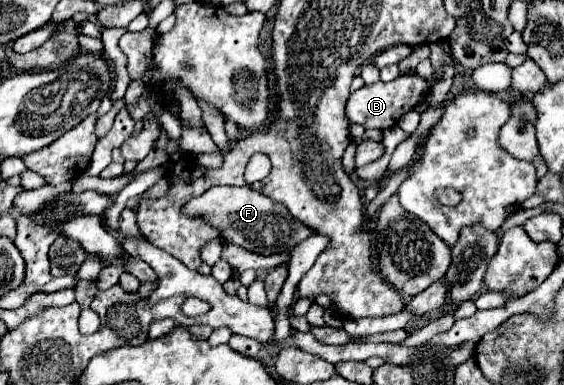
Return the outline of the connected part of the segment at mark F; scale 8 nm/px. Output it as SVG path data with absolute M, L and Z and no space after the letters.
M213 186L197 198L187 200L181 208L183 214L201 218L215 230L219 230L221 240L225 244L235 244L255 254L271 256L271 254L287 254L295 244L305 240L311 230L305 228L299 220L289 216L283 204L269 200L267 196L251 190L249 186L235 188L235 186Z

